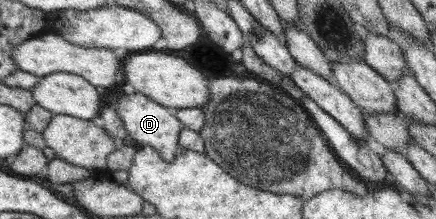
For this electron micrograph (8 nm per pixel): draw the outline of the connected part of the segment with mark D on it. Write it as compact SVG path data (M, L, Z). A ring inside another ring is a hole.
M134 92L118 97L116 116L122 120L124 129L127 131L129 141L137 146L150 146L160 154L164 161L171 162L181 147L178 145L178 136L183 125L176 118L178 110L164 107L150 99L147 95Z

